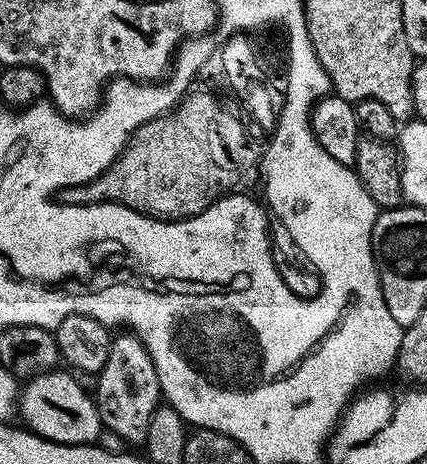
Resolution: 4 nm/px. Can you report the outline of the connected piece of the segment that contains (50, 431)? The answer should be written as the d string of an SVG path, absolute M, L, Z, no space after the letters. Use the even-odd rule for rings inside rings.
M63 370L44 371L31 376L23 384L18 395L18 415L25 419L27 430L40 435L49 443L71 443L73 445L92 445L102 432L100 414L93 396L80 388L75 374L63 375Z

